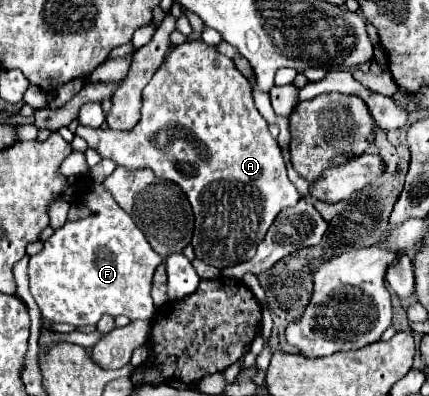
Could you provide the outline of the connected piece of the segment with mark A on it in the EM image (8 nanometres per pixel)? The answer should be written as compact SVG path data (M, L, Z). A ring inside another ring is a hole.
M201 39L177 45L169 53L167 61L155 71L153 79L143 91L141 121L135 125L135 129L119 133L113 129L93 129L79 123L77 135L83 137L87 145L95 149L101 157L113 159L121 167L149 167L159 179L177 183L185 191L195 213L195 229L191 239L195 255L197 259L217 269L225 269L229 265L251 259L257 245L265 239L265 233L277 213L285 207L295 205L295 201L301 199L299 191L287 177L277 139L269 135L267 121L255 109L249 81L237 71L229 57L217 53L215 47L203 43ZM161 131L167 131L167 139L165 145L159 147L157 133Z

